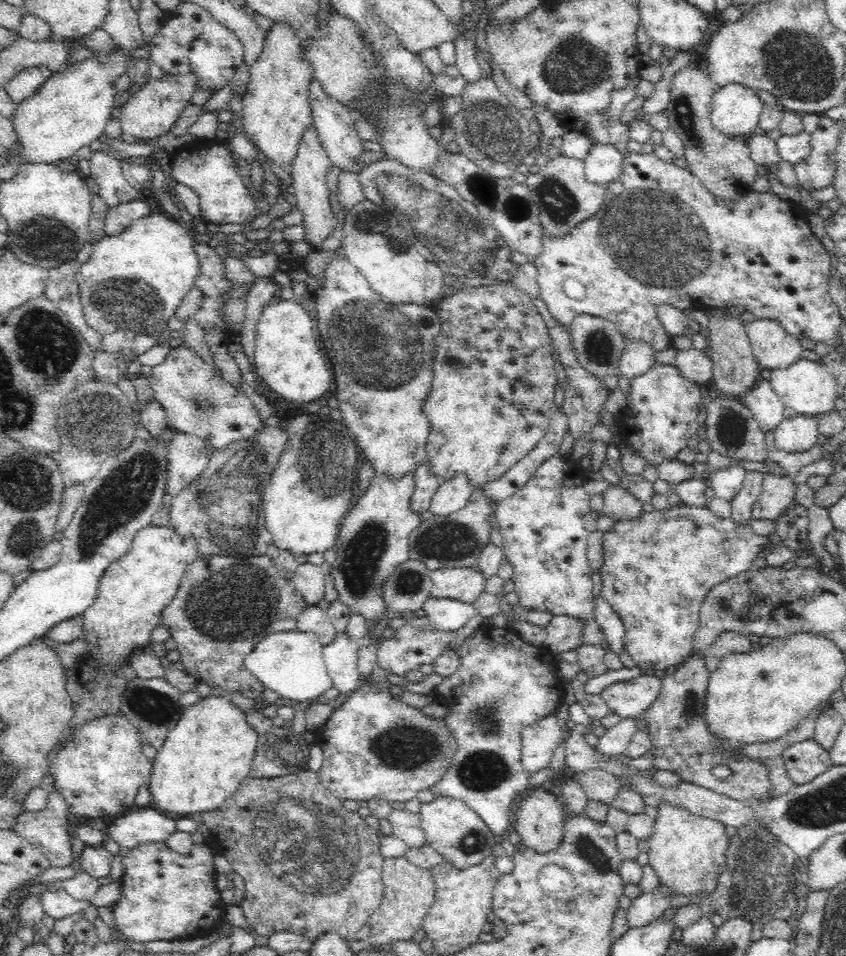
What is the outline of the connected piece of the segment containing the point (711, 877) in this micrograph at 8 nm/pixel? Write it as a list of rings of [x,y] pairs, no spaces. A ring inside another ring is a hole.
[[[659,800],[654,834],[647,838],[647,854],[650,866],[655,870],[659,883],[674,887],[678,894],[698,896],[712,894],[718,876],[724,870],[729,836],[723,822],[693,814],[683,806]]]

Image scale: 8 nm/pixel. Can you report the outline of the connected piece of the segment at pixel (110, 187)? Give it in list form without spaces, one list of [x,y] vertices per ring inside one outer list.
[[[104,150],[92,151],[90,156],[91,173],[89,177],[96,182],[99,196],[104,198],[109,208],[139,198],[136,191],[125,179],[122,172],[122,160],[116,154]]]

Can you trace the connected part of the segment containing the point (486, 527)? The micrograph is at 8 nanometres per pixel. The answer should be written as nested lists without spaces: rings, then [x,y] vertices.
[[[476,488],[466,502],[464,508],[451,512],[448,516],[433,515],[430,520],[424,520],[408,538],[410,552],[408,559],[418,561],[432,573],[442,568],[471,568],[478,563],[482,548],[491,540],[493,523],[493,506]]]

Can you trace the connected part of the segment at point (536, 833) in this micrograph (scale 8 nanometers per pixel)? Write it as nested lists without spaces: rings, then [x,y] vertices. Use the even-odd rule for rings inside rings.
[[[541,786],[530,787],[526,798],[522,798],[520,806],[516,808],[516,832],[521,836],[521,842],[538,852],[546,852],[560,842],[563,837],[563,822],[566,807],[563,801]]]

